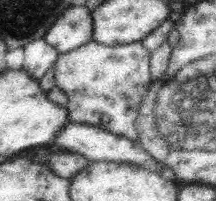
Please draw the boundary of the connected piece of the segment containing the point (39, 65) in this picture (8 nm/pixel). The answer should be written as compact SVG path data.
M45 38L32 41L24 49L25 61L23 69L29 71L39 80L43 79L51 69L54 69L59 57L63 54L51 42L47 42Z

